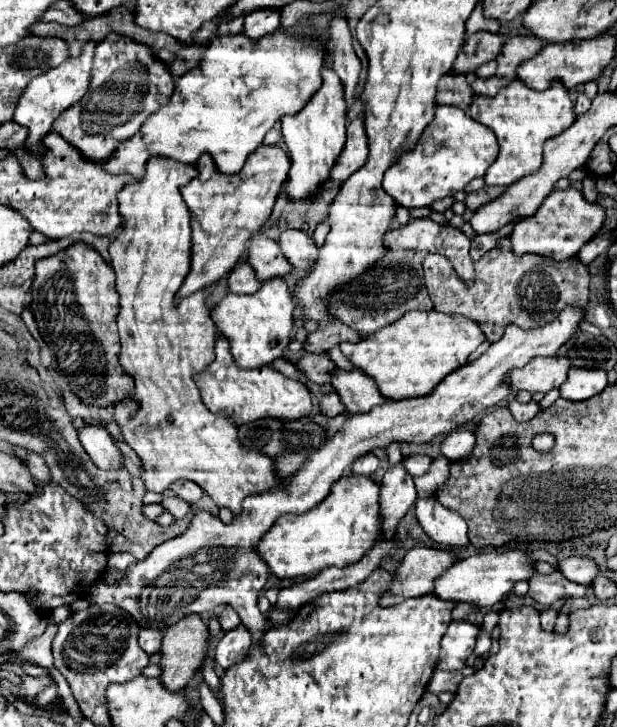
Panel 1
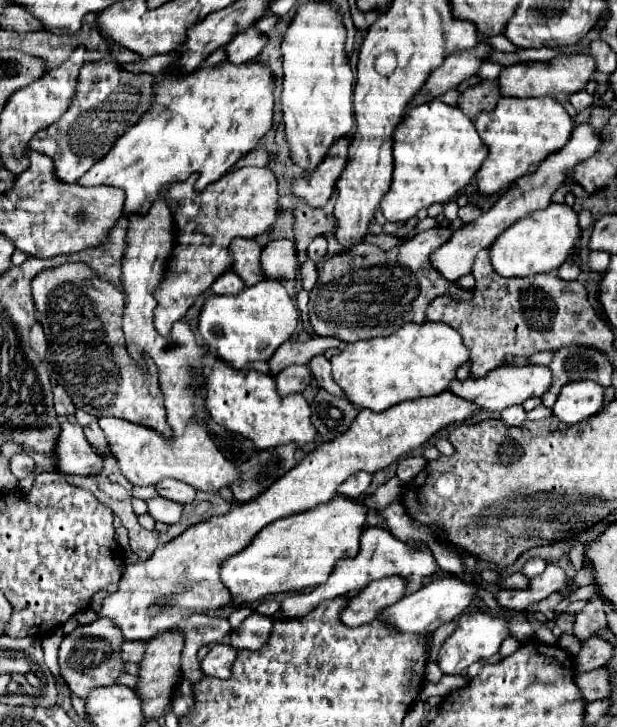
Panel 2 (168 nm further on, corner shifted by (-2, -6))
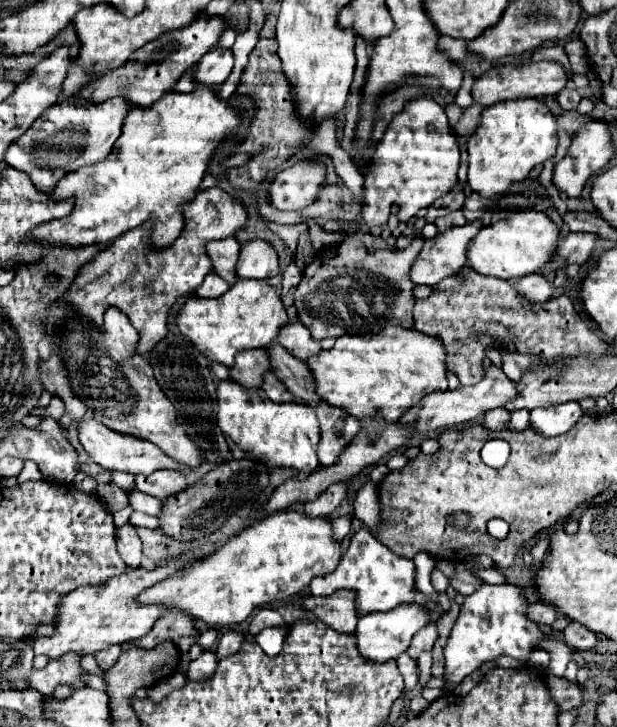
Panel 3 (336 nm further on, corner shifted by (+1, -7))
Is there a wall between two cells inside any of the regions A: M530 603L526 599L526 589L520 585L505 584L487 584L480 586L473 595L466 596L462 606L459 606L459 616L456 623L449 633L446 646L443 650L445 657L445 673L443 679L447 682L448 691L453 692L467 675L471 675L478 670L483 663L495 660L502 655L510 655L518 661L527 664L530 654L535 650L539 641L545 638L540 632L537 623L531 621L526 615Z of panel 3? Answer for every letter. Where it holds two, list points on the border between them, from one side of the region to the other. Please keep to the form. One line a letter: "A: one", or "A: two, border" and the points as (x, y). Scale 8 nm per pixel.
A: one

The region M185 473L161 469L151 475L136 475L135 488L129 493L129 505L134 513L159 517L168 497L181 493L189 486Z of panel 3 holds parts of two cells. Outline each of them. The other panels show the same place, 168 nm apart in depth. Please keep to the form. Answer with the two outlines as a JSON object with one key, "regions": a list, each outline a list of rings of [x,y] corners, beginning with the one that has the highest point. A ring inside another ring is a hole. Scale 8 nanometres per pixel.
{"regions":[[[[161,469],[151,475],[136,475],[135,489],[151,497],[167,501],[168,497],[181,493],[189,486],[185,473]]],[[[135,488],[129,493],[129,505],[134,509],[134,513],[139,512],[158,518],[164,510],[164,504],[165,502],[157,497],[151,497]]]]}

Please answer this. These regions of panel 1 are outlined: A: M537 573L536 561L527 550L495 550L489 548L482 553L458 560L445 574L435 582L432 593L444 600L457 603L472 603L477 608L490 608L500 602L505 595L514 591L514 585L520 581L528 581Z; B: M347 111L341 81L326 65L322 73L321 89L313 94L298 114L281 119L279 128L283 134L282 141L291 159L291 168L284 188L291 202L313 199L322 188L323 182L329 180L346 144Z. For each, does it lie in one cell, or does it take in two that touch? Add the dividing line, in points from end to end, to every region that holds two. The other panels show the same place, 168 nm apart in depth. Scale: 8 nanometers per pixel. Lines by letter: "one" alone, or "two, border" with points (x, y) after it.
A: one
B: one

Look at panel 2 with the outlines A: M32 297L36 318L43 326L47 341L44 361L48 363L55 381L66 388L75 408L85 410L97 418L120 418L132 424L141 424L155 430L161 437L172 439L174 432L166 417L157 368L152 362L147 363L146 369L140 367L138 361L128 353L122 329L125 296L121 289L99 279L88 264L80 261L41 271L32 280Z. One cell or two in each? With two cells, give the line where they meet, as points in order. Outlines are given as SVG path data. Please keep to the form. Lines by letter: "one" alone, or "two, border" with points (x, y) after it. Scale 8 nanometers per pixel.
A: one

